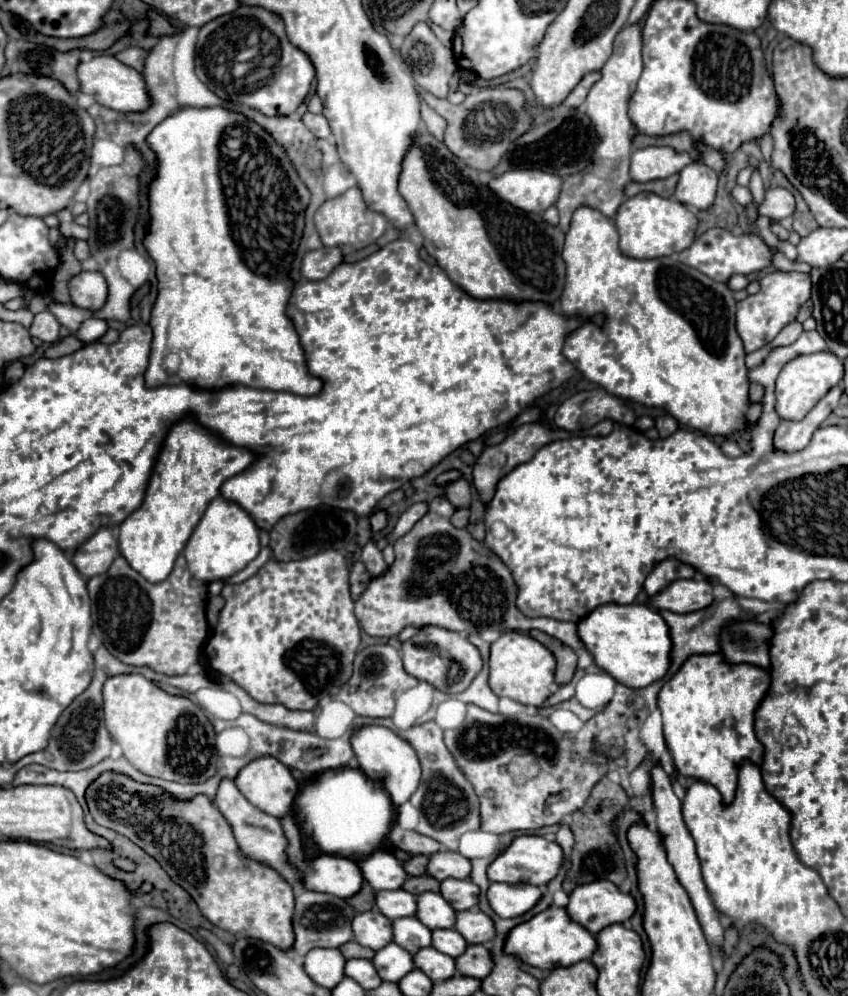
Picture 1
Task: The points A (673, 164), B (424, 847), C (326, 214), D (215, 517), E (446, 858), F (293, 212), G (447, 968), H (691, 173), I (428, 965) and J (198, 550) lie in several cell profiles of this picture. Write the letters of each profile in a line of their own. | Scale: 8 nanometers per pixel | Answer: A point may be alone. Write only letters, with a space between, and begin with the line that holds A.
A
B
C
D J
E
F
G I
H

